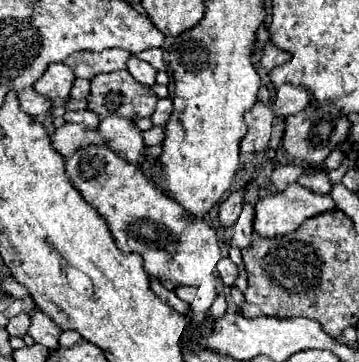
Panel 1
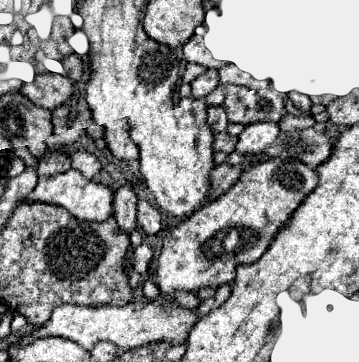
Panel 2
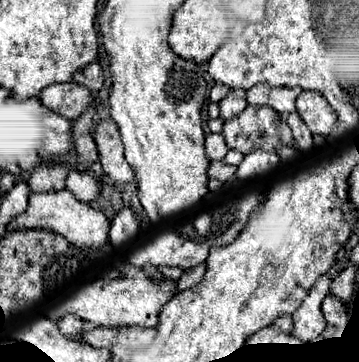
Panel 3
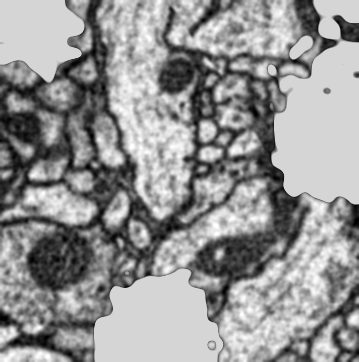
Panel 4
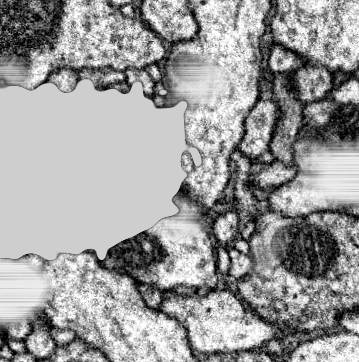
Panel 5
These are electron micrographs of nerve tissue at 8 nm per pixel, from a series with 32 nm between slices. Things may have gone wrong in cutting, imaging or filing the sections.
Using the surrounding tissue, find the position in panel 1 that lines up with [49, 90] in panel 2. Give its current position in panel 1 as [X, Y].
[288, 97]

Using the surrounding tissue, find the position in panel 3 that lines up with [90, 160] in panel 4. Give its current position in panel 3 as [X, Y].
[93, 168]

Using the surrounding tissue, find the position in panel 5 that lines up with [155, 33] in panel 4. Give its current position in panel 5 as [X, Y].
[209, 24]

